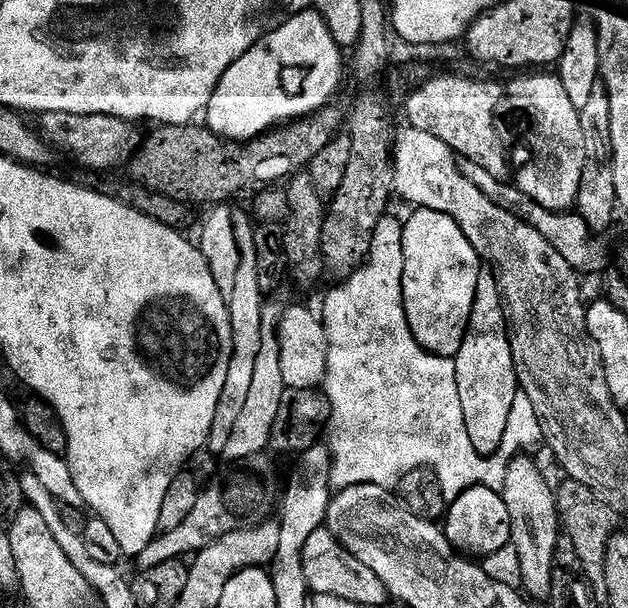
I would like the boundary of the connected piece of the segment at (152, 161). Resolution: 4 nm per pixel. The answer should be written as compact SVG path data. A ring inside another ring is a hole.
M327 105L313 116L301 118L297 123L289 124L251 143L225 143L217 139L211 129L207 127L199 129L199 124L196 123L160 125L153 128L156 130L149 137L143 138L140 148L136 150L136 155L130 162L131 180L137 185L144 185L150 191L172 197L176 201L185 203L197 201L200 205L208 205L207 207L223 206L231 197L236 197L239 193L245 199L251 199L262 187L272 187L277 183L287 182L311 166L314 157L341 132L343 119L345 122L346 115L344 117L343 113L334 106Z

